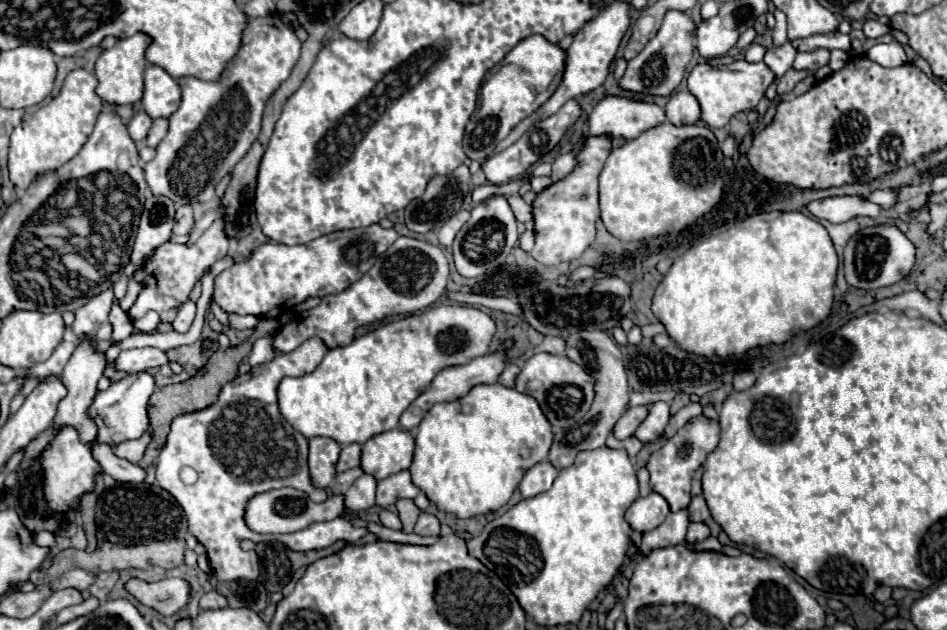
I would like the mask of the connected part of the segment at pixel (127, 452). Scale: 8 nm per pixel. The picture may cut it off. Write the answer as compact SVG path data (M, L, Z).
M144 433L140 439L134 439L134 441L124 441L114 449L116 457L126 459L130 463L138 463L144 457L144 451L150 441L152 441L152 433Z

